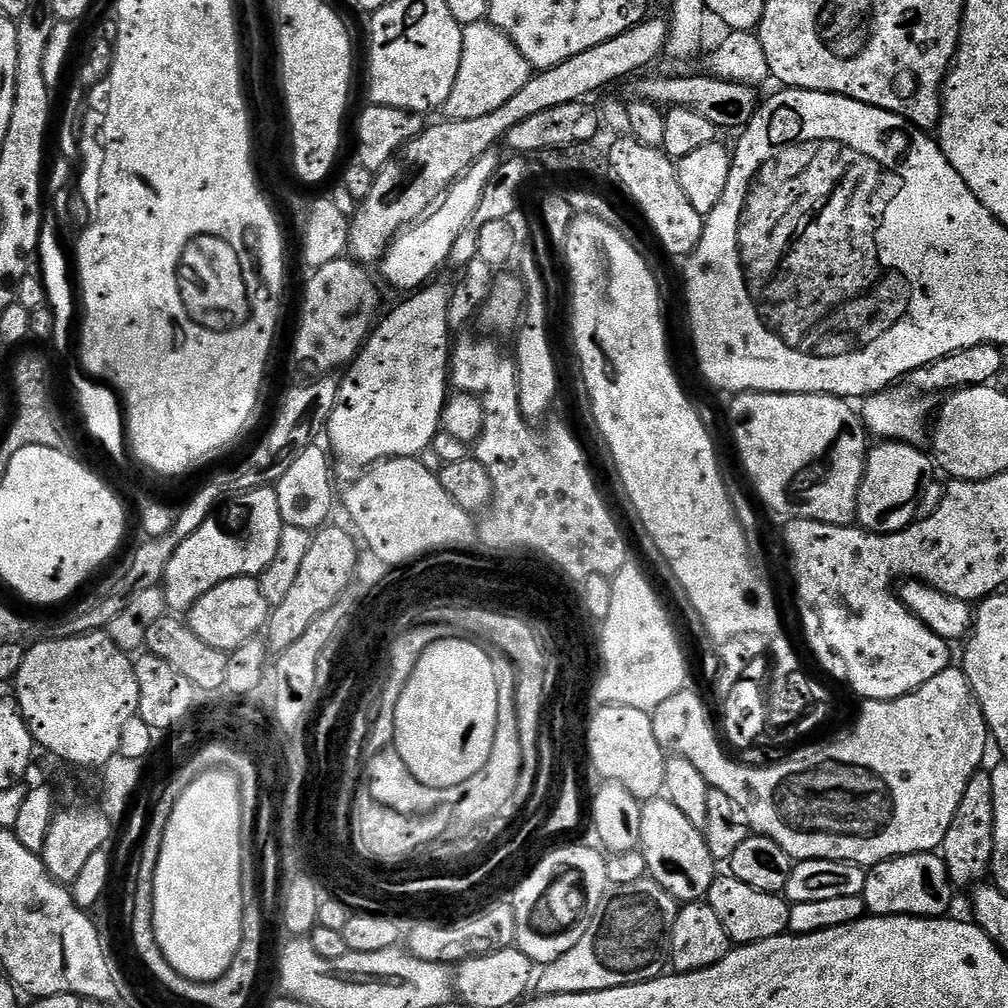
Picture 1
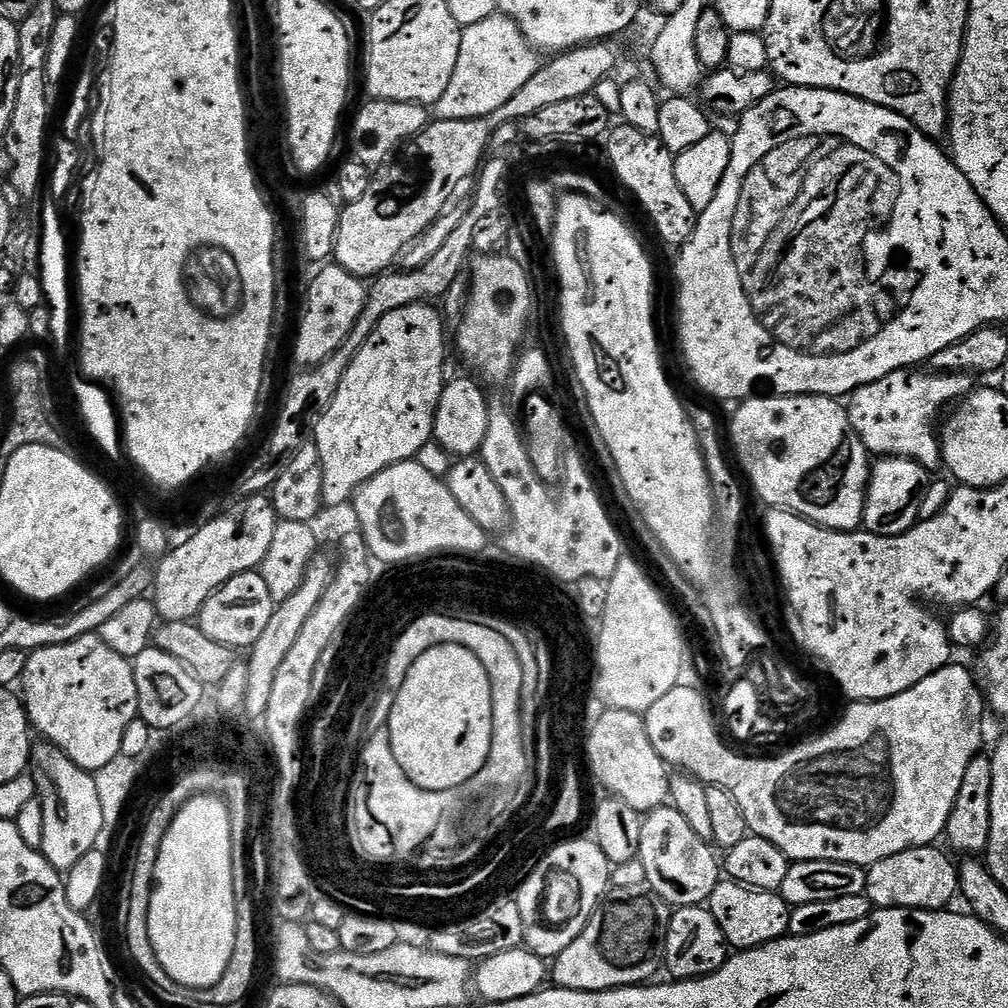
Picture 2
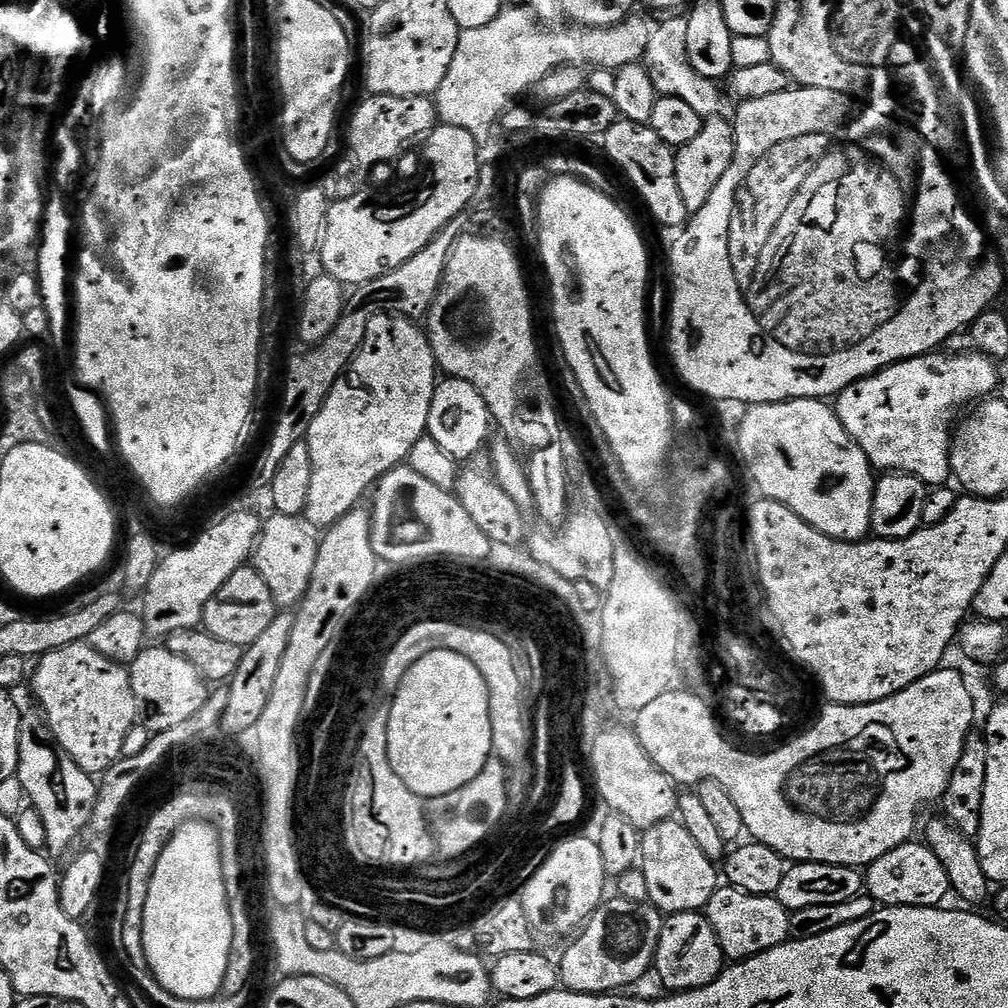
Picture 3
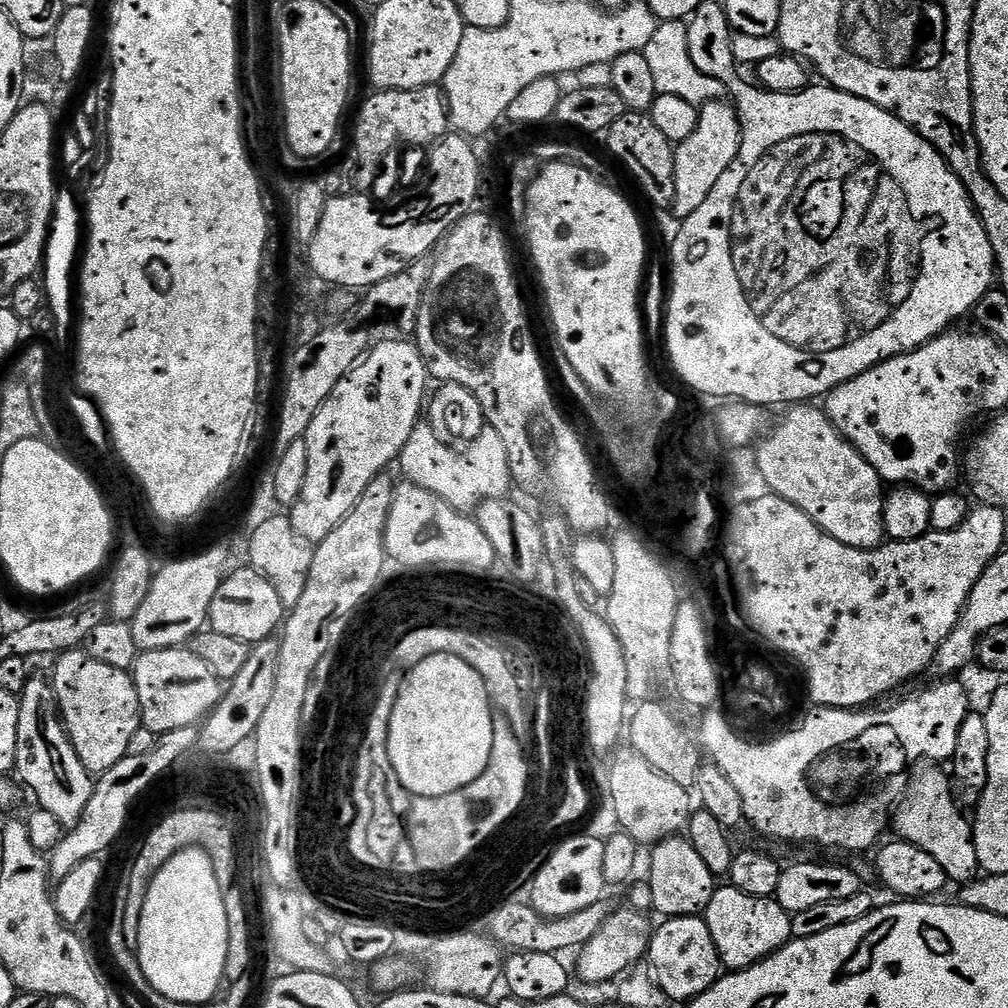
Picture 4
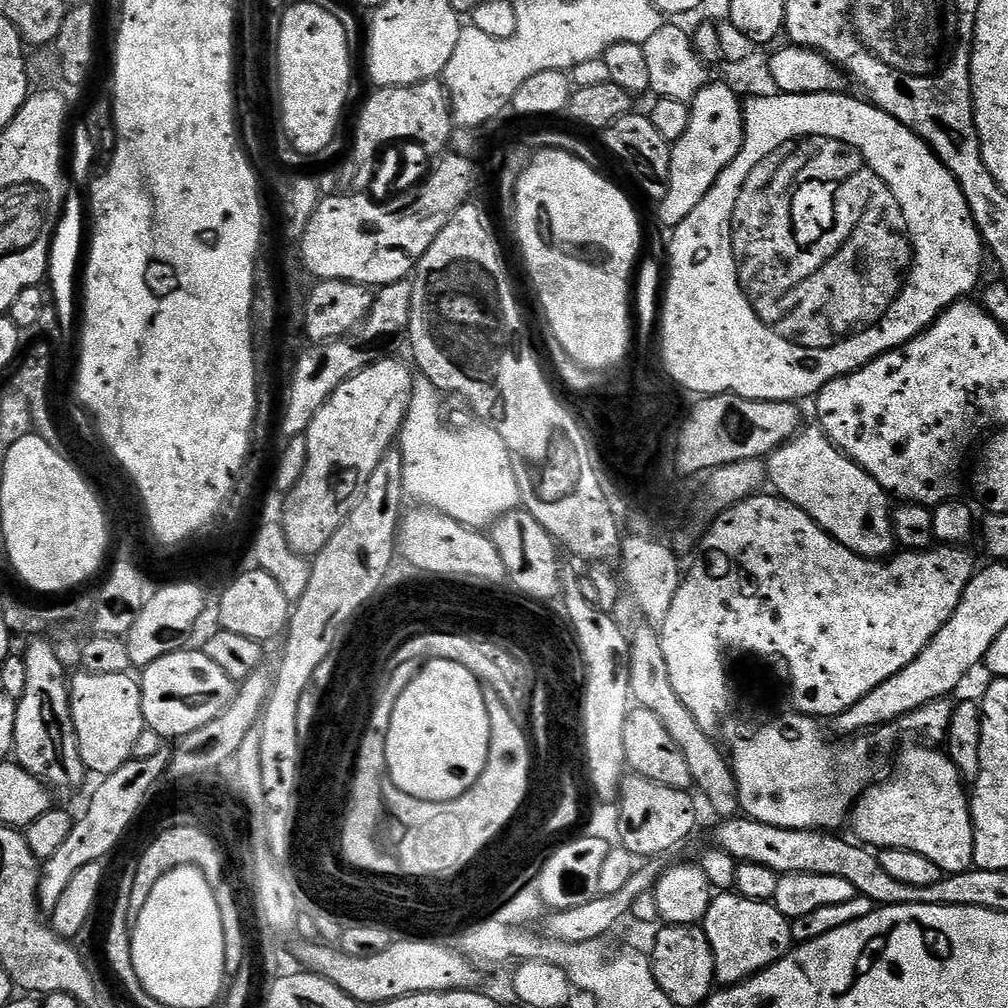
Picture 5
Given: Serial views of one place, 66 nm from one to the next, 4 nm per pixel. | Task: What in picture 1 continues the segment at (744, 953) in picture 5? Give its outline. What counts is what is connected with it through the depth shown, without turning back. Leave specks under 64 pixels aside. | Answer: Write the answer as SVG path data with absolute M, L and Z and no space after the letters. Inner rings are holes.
M731 874L717 875L708 891L706 903L712 907L714 914L718 914L718 922L722 922L722 930L726 930L733 945L762 942L766 938L782 936L788 932L790 905L787 899L774 892L754 890L754 886L738 882L738 878Z

